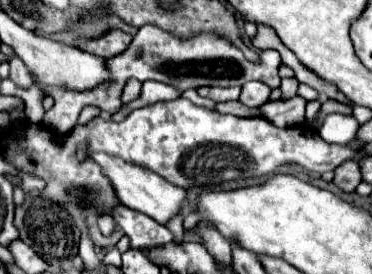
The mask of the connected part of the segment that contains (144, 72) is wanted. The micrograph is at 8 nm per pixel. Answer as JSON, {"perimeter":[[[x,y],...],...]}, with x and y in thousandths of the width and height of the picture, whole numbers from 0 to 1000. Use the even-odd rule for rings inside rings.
{"perimeter":[[[384,95],[358,139],[347,182],[331,204],[288,219],[288,234],[298,234],[298,263],[309,263],[309,292],[320,292],[320,307],[336,307],[347,285],[368,285],[374,299],[422,292],[481,328],[540,314],[653,314],[675,292],[696,292],[723,321],[750,321],[755,307],[755,285],[745,270],[755,204],[745,182],[707,182],[691,226],[669,226],[653,190],[642,190],[642,175],[632,175],[610,139],[578,117],[540,117],[519,139],[492,146],[449,109]],[[374,182],[384,197],[374,197]]]}

